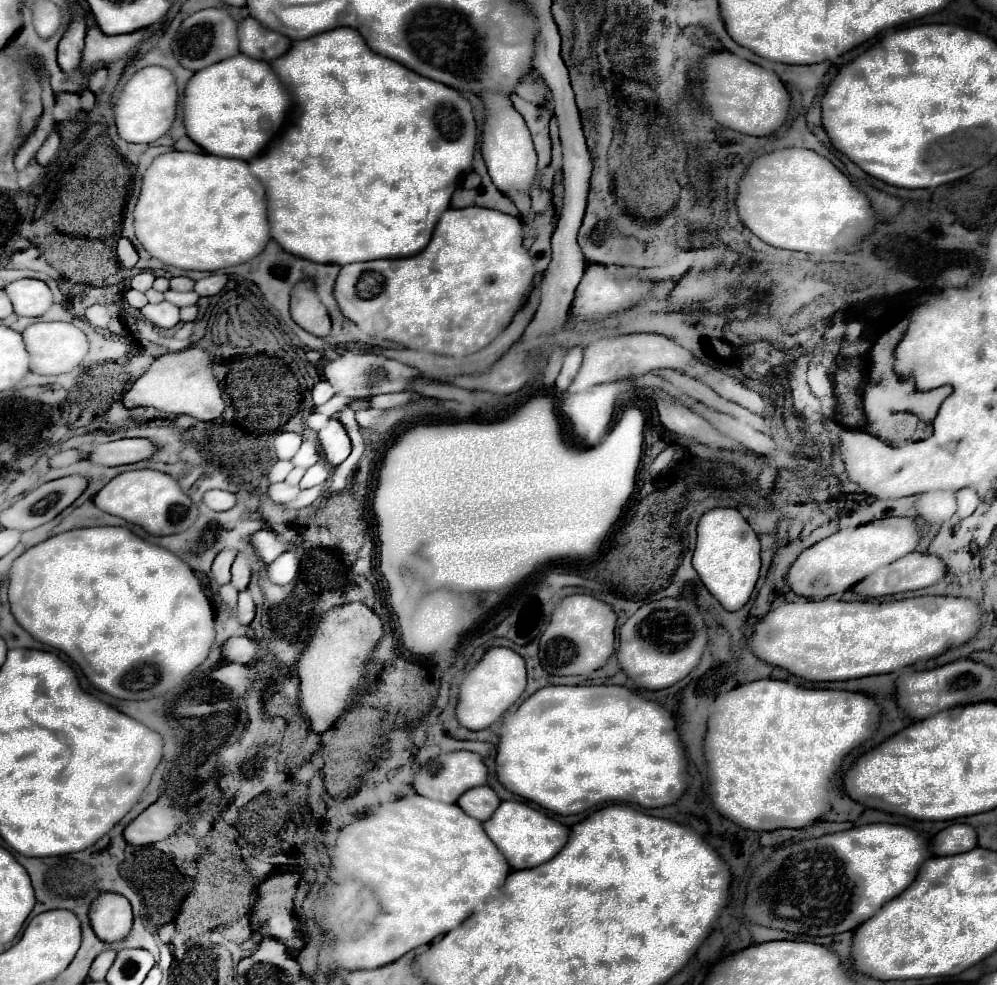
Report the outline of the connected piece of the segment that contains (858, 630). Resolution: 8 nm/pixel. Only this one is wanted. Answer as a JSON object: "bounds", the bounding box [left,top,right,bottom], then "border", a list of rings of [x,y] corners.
{"bounds":[748,597,980,681],"border":[[[916,597],[902,601],[798,601],[784,603],[772,611],[768,611],[762,619],[758,619],[754,627],[754,635],[748,645],[750,651],[768,665],[786,669],[794,677],[806,681],[848,681],[860,679],[868,675],[892,673],[896,669],[914,665],[918,661],[926,661],[936,657],[950,647],[958,647],[976,635],[980,627],[980,607],[970,599],[958,597]]]}

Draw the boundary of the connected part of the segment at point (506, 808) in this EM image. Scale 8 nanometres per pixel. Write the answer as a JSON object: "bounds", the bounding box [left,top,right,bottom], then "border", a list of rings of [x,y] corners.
{"bounds":[482,801,568,869],"border":[[[502,801],[500,807],[494,811],[492,819],[484,821],[482,827],[486,835],[492,839],[492,843],[498,847],[498,851],[506,857],[512,869],[528,869],[536,867],[538,863],[546,863],[568,841],[566,827],[562,827],[558,821],[546,817],[544,813],[520,801]]]}

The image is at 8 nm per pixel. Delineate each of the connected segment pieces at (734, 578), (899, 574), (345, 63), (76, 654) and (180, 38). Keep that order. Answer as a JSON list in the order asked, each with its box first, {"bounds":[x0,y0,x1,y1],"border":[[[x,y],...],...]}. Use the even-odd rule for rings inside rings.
[{"bounds":[694,507,760,611],"border":[[[716,507],[706,511],[696,529],[694,569],[698,571],[706,589],[722,603],[728,611],[738,611],[750,599],[760,573],[760,541],[748,521],[732,507]]]},{"bounds":[852,553,946,597],"border":[[[912,553],[896,559],[888,567],[880,567],[880,571],[856,583],[852,591],[862,597],[886,597],[934,585],[944,575],[946,567],[938,557]]]},{"bounds":[248,27,476,265],"border":[[[338,27],[320,35],[314,35],[304,41],[292,41],[290,49],[280,57],[270,61],[272,69],[276,71],[278,79],[288,87],[294,109],[292,109],[292,121],[286,127],[286,131],[280,137],[280,143],[272,149],[252,157],[248,163],[254,171],[254,175],[262,181],[266,189],[266,203],[268,203],[268,223],[270,223],[270,237],[286,251],[296,257],[314,261],[314,263],[336,263],[336,265],[348,265],[356,261],[372,261],[372,259],[394,259],[394,257],[412,257],[420,253],[432,235],[432,229],[440,217],[442,211],[450,207],[450,197],[460,185],[462,173],[466,173],[472,165],[472,155],[476,147],[476,123],[472,115],[470,103],[460,97],[452,87],[444,87],[444,83],[436,83],[432,79],[424,79],[422,75],[416,75],[408,67],[376,55],[368,51],[368,45],[364,43],[362,35],[348,27]]]},{"bounds":[8,527,214,699],"border":[[[86,527],[86,529],[72,529],[66,533],[58,533],[34,547],[30,547],[28,551],[24,551],[10,569],[10,583],[8,583],[8,601],[10,601],[10,611],[14,615],[14,619],[18,621],[18,625],[22,629],[26,629],[36,641],[46,643],[50,647],[56,647],[60,651],[64,651],[72,661],[78,663],[78,667],[82,669],[82,673],[86,675],[86,679],[100,691],[118,697],[118,699],[152,699],[152,697],[160,697],[164,695],[168,689],[176,687],[178,683],[182,683],[194,669],[198,669],[204,659],[210,653],[210,647],[214,643],[214,615],[212,615],[212,605],[202,589],[200,579],[194,575],[194,571],[180,559],[176,557],[172,551],[162,549],[158,545],[152,545],[144,539],[140,539],[138,535],[134,535],[130,529],[126,527]],[[142,665],[154,665],[160,673],[158,681],[148,687],[148,689],[136,689],[136,671]]]},{"bounds":[172,9,238,71],"border":[[[204,9],[198,13],[192,13],[180,23],[178,35],[172,43],[172,55],[176,61],[192,71],[204,69],[212,63],[218,63],[222,59],[238,55],[238,35],[236,35],[238,23],[224,11],[224,9]]]}]

